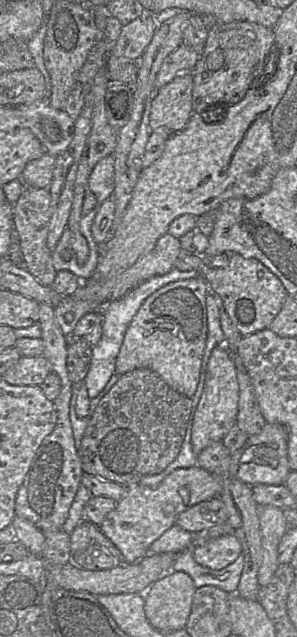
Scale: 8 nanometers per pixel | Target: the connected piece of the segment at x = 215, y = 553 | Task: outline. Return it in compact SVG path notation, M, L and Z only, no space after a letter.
M233 533L205 540L192 547L195 561L213 570L220 570L230 565L241 553L241 542Z

